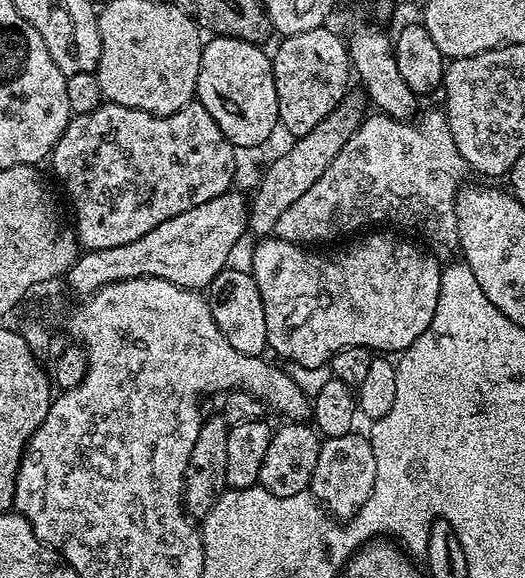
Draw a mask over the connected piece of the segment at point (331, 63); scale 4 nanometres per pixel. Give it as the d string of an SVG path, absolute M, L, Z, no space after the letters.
M329 26L303 30L303 34L284 37L280 42L277 53L274 51L271 56L279 102L277 119L280 127L296 138L315 130L315 126L319 126L350 91L349 49L346 41L342 37L340 40Z

